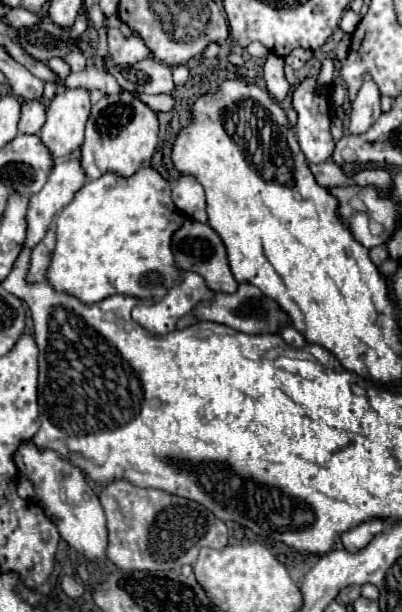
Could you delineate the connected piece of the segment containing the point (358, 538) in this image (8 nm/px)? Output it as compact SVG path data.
M369 519L369 521L363 521L357 527L341 533L341 543L345 545L347 551L355 553L355 551L363 549L383 529L385 529L385 519Z

